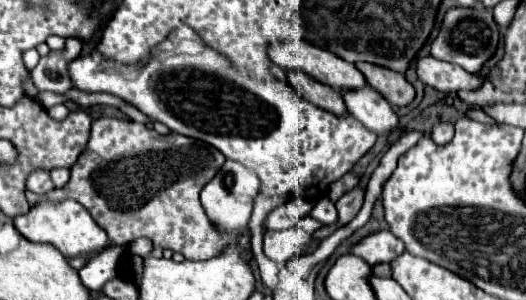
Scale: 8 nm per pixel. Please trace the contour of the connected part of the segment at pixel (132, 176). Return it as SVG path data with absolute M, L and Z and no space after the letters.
M98 118L92 122L84 152L70 168L68 184L48 192L46 200L80 202L114 244L150 238L154 248L170 248L190 260L206 260L214 258L230 240L214 230L200 206L200 190L224 162L226 156L202 140L174 132L160 136L134 120Z

